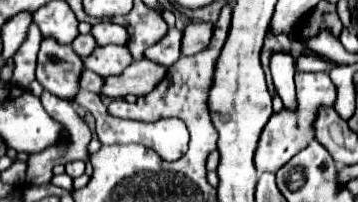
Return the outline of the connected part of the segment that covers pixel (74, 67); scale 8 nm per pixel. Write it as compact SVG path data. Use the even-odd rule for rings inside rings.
M53 39L41 41L37 81L49 93L65 101L73 101L79 93L79 79L83 69L83 59L71 47L63 47Z

